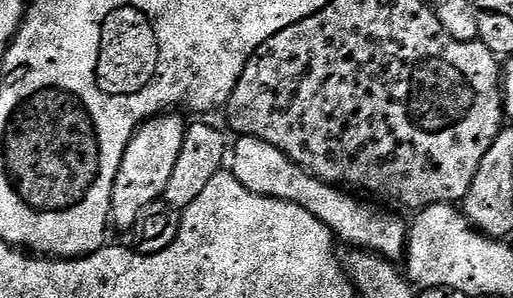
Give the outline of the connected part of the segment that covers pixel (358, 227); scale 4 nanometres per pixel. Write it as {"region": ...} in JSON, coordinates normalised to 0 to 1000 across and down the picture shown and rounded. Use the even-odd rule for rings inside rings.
{"region":[[[472,453],[460,477],[462,483],[456,493],[452,483],[450,493],[450,570],[466,621],[489,634],[489,648],[499,654],[550,668],[598,701],[598,715],[637,755],[667,819],[682,815],[682,832],[733,849],[756,876],[774,876],[788,859],[793,826],[793,748],[778,725],[741,721],[739,711],[727,708],[725,678],[663,624],[616,601],[606,577],[575,554],[544,500],[536,500],[536,487],[505,473],[505,460]]]}

